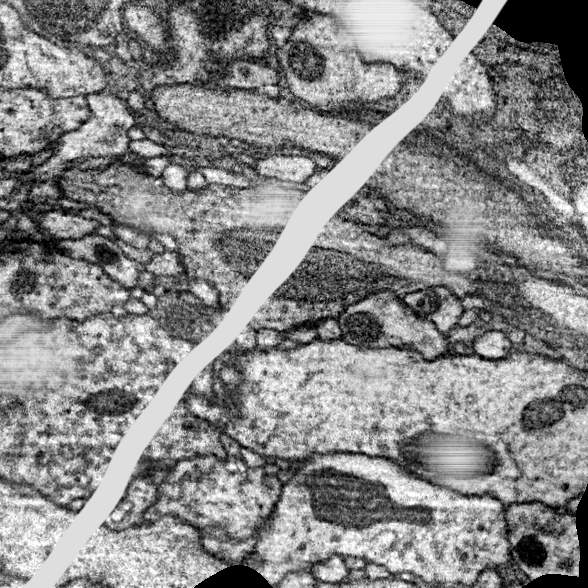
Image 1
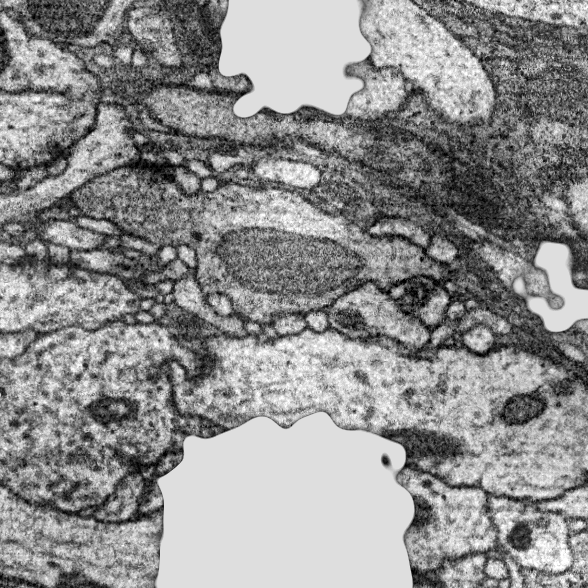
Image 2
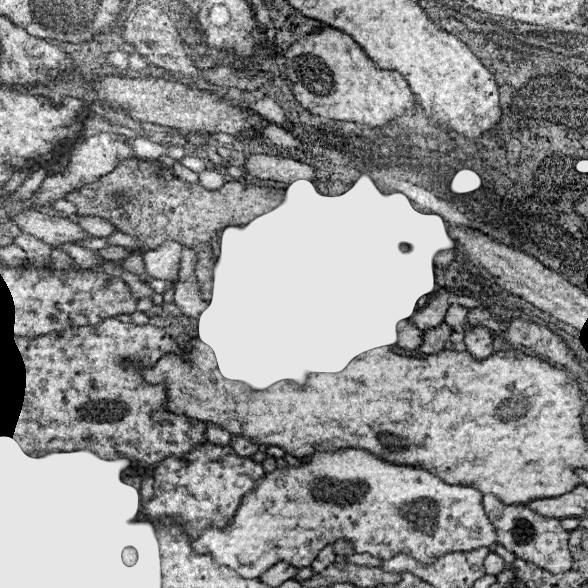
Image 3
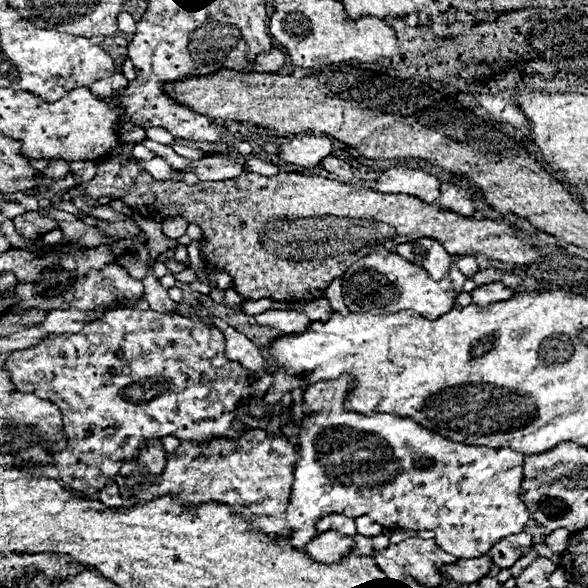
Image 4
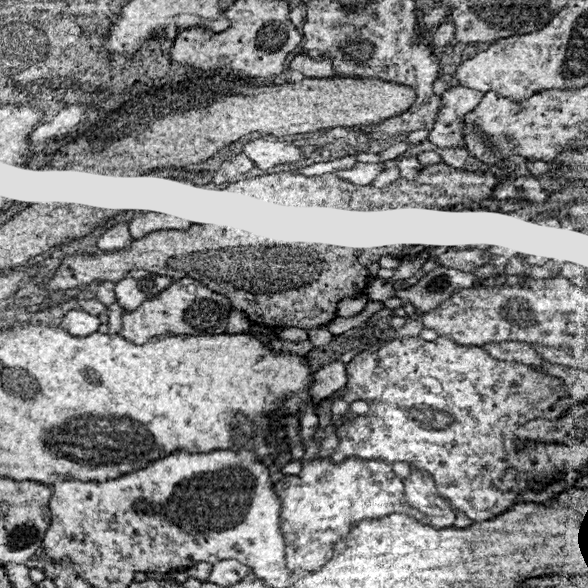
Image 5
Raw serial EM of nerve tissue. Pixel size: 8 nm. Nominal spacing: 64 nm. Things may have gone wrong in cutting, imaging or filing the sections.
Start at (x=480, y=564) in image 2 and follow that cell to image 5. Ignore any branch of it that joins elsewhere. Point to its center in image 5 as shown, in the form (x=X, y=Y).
(x=68, y=583)

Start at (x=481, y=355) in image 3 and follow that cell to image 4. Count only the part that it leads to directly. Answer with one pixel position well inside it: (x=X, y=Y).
(x=483, y=296)

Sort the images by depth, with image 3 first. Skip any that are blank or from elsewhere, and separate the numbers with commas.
3, 2, 1, 5, 4

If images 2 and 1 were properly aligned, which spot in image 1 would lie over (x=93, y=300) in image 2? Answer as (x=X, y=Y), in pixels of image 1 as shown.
(x=77, y=288)

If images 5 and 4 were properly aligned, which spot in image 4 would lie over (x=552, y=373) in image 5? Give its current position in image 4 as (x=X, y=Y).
(x=15, y=345)

